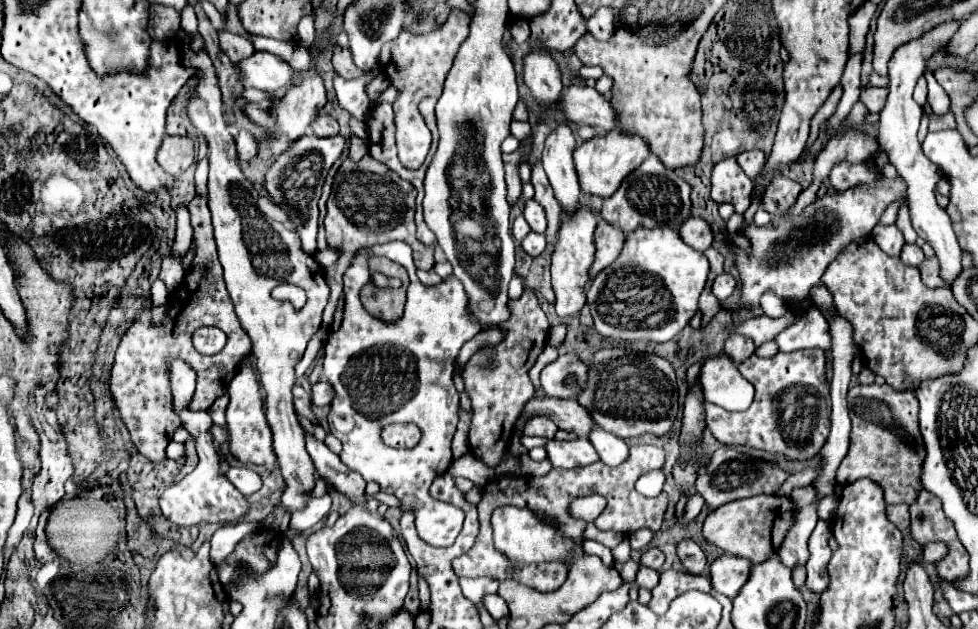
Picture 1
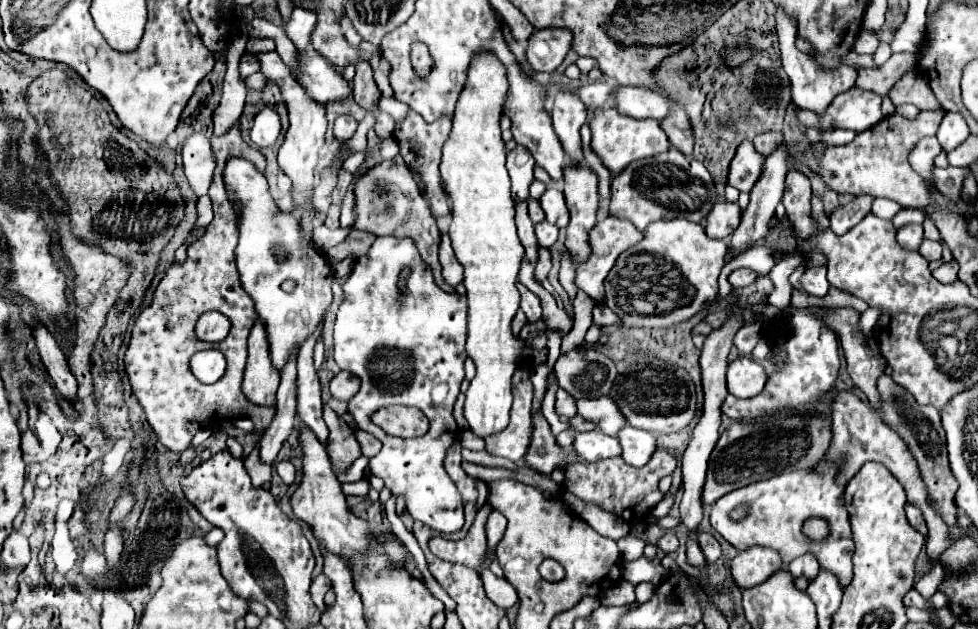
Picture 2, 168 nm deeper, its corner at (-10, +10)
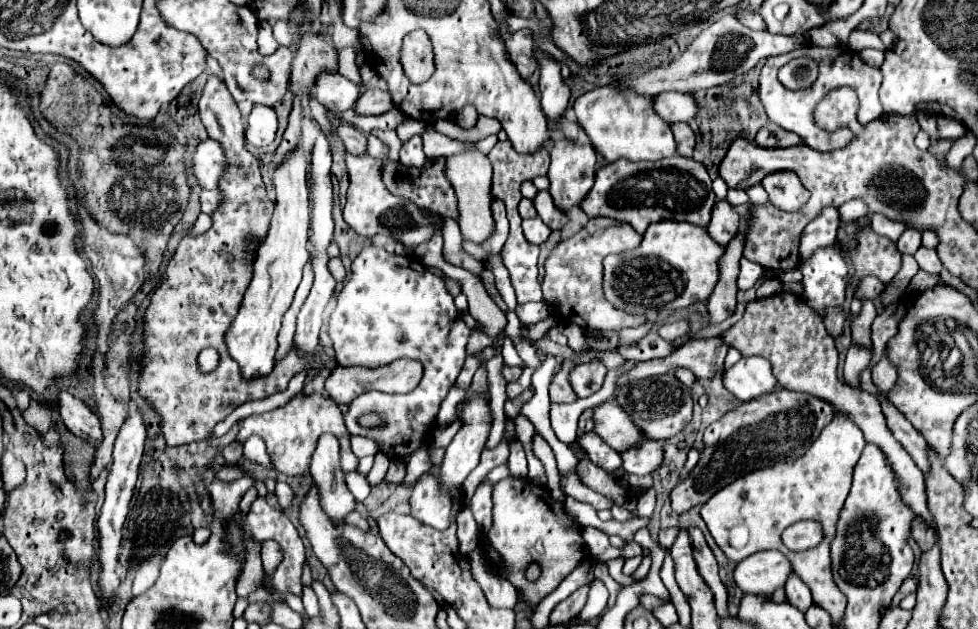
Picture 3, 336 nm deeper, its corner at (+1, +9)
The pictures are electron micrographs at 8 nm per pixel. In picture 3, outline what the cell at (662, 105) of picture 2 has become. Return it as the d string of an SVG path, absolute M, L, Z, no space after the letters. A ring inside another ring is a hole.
M659 93L655 95L655 111L667 121L691 121L699 113L699 103L695 101L693 93Z

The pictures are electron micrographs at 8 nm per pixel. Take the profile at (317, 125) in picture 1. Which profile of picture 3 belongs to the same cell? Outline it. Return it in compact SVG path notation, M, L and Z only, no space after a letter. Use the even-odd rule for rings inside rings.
M339 125L335 129L335 133L345 143L345 149L351 155L357 155L357 157L367 155L367 135L365 133L361 133L359 129L355 129L353 125Z

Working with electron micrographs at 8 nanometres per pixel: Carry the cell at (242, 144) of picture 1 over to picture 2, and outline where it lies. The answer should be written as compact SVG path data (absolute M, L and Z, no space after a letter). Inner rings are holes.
M264 108L256 114L254 126L250 130L250 138L258 148L272 146L280 134L280 118L274 110Z

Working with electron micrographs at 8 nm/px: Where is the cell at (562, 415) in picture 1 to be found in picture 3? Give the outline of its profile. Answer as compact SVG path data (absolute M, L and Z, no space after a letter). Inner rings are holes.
M605 401L595 407L595 433L619 453L647 441L647 435L615 401Z

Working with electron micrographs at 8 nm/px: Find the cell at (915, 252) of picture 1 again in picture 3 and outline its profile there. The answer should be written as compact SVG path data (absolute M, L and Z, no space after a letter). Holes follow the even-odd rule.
M919 247L913 257L915 257L915 261L919 263L919 269L925 271L925 273L929 273L929 275L939 275L941 269L943 269L943 265L941 265L941 261L939 261L935 249Z

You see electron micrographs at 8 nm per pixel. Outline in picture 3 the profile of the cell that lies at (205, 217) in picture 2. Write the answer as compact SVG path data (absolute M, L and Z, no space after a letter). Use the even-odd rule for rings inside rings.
M215 189L215 191L203 191L201 193L201 211L203 213L213 213L217 209L219 201L221 201L219 189Z

